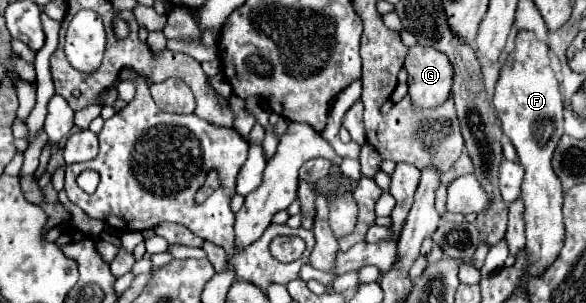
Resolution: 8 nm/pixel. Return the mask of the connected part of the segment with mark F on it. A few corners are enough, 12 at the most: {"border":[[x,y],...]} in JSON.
{"border":[[519,30],[493,106],[525,168],[529,274],[557,258],[563,192],[551,156],[563,98],[549,48]]}

